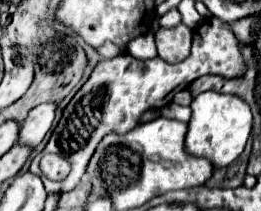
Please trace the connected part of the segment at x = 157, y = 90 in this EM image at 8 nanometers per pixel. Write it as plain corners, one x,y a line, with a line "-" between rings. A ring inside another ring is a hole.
216,17
202,21
202,25
194,29
192,51
180,63
166,63
160,57
140,61
140,59
134,59
130,53
120,53
112,59
104,59
92,69
88,81
76,91
76,95
64,107
58,127
52,131
52,137
46,143
46,149
38,157
34,157
30,171
34,175
40,175
48,193
70,191
80,183
88,161
104,135
126,133
128,129
132,129
138,123
138,117
142,117
144,111
160,109
160,107
168,105
172,101
172,93
186,89
194,79
202,77
202,75
238,77
242,73
244,73
244,61
242,61
242,55
238,49
238,39
-
46,153
56,153
70,163
72,169
66,179
50,181
48,177
44,177
38,163
40,163
40,157

